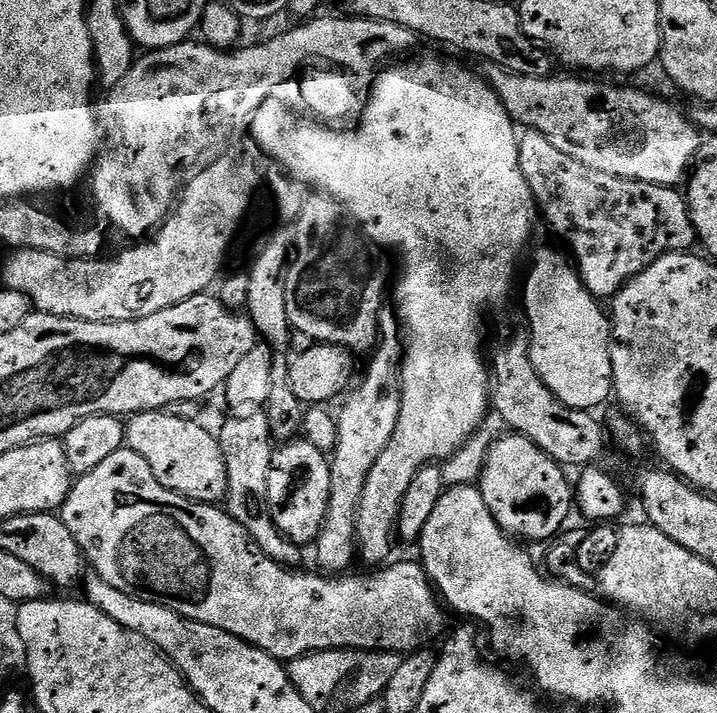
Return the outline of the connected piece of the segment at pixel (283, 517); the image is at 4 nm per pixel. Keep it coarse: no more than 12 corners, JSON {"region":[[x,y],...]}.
{"region":[[303,438],[273,451],[276,529],[311,545],[324,525],[330,460]]}

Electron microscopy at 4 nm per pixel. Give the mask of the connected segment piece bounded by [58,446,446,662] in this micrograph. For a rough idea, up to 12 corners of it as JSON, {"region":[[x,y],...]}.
{"region":[[127,446],[58,515],[122,594],[281,662],[445,635],[423,564],[271,560]]}

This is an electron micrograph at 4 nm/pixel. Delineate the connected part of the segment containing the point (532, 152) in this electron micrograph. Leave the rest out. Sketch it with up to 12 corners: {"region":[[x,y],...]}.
{"region":[[521,131],[520,169],[593,298],[697,243],[683,191]]}

